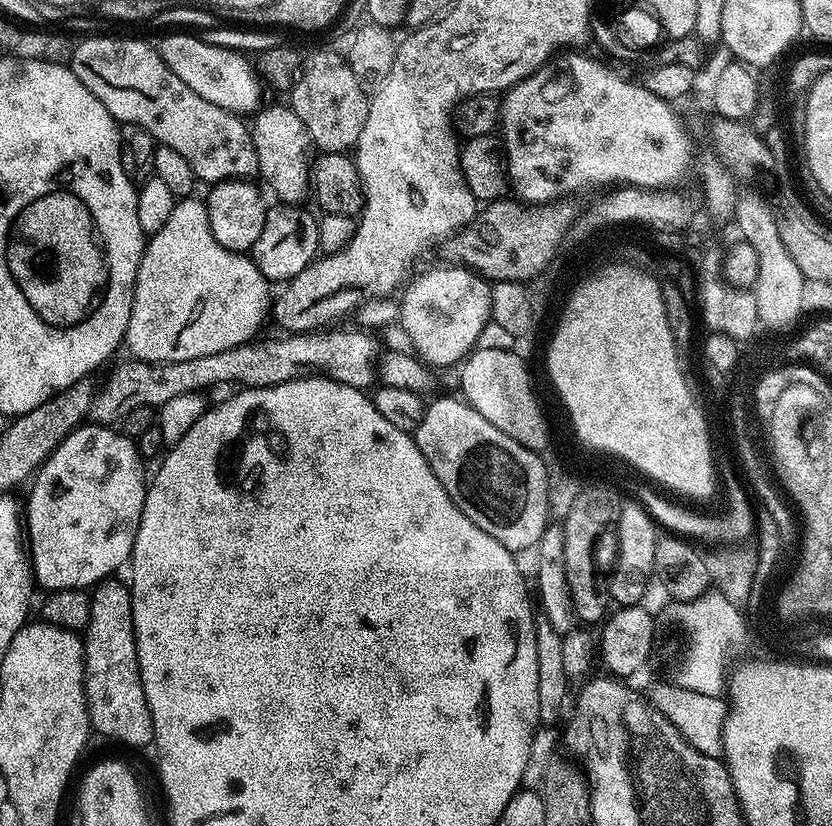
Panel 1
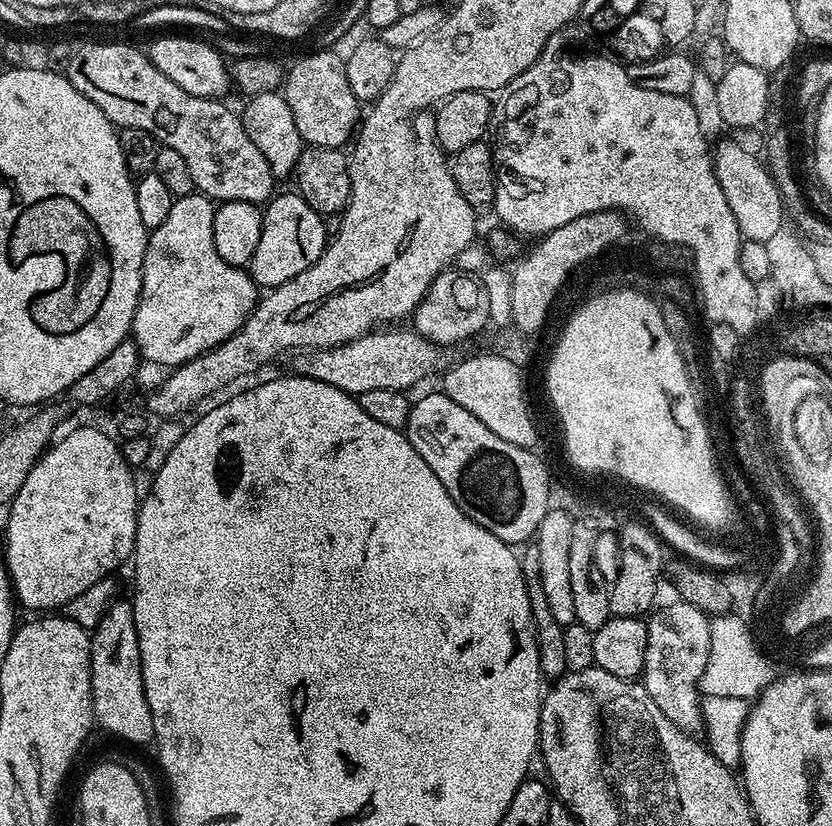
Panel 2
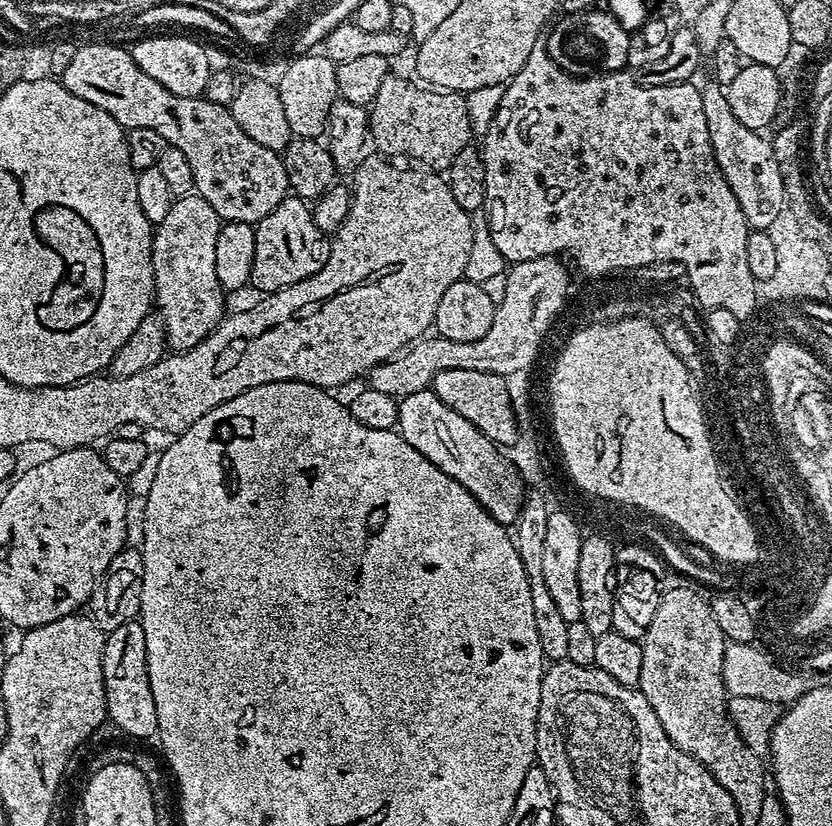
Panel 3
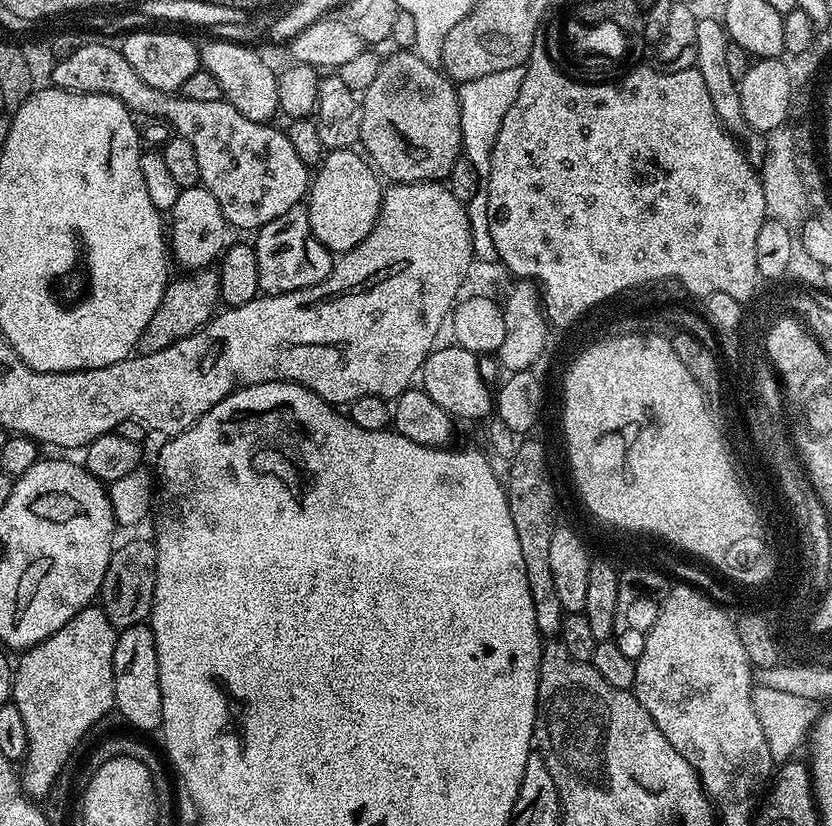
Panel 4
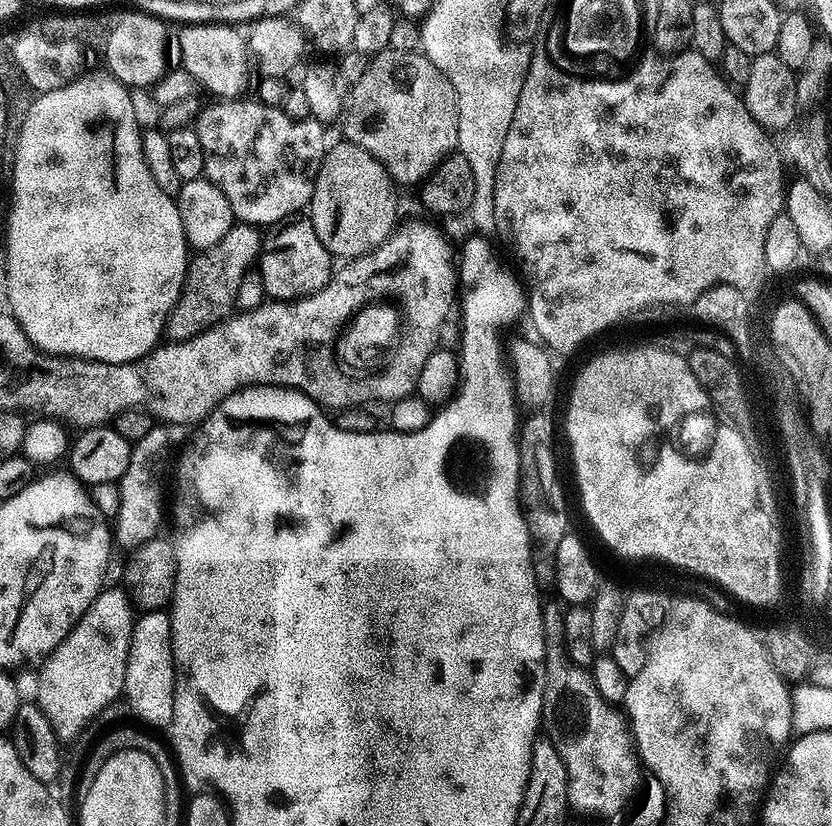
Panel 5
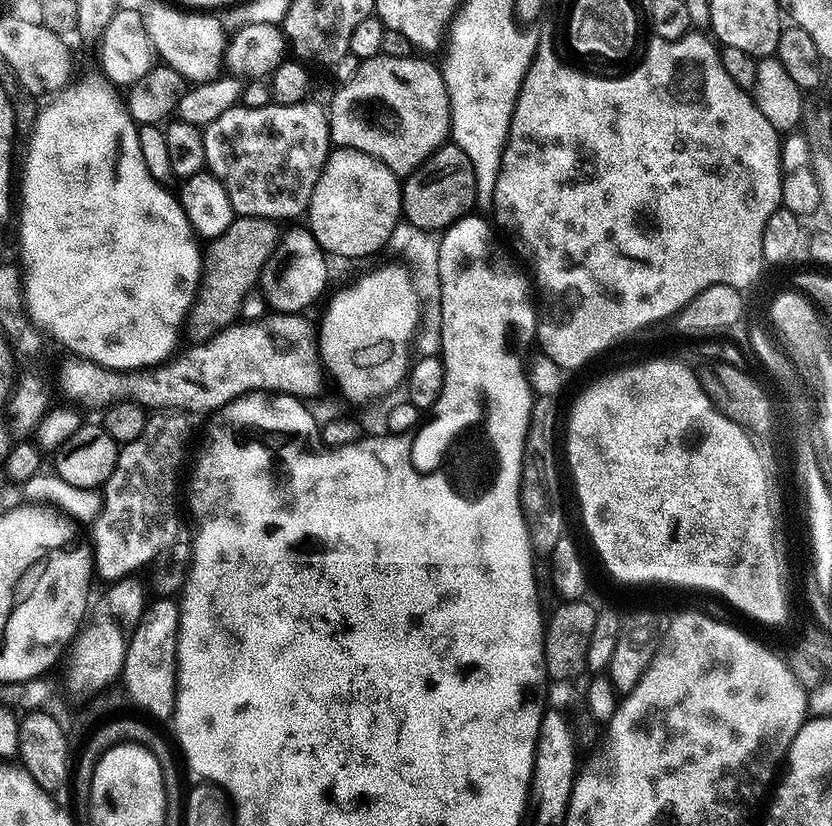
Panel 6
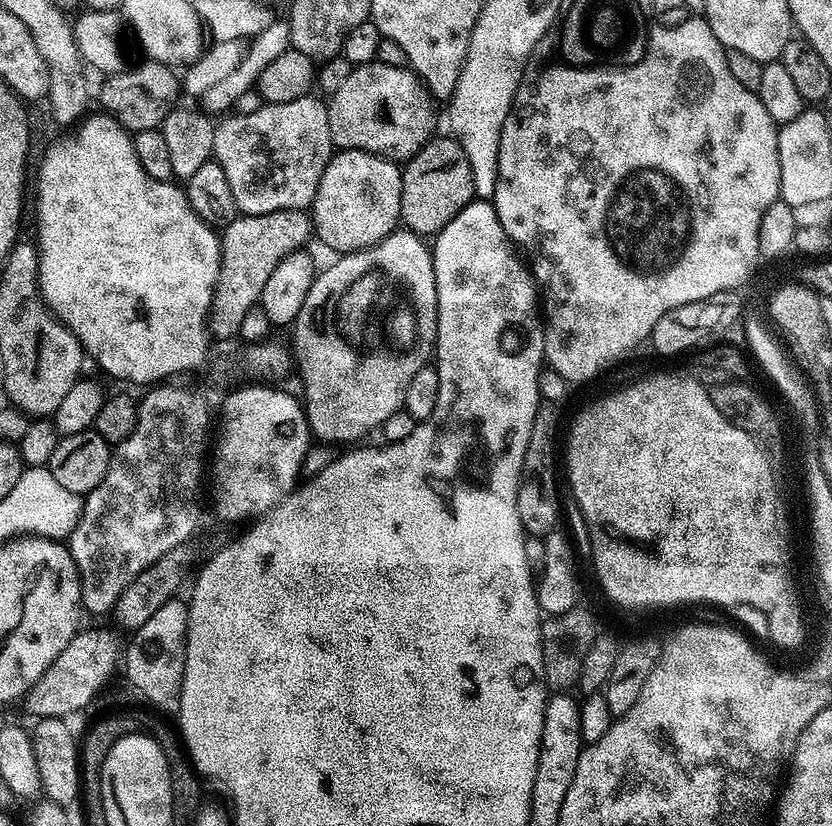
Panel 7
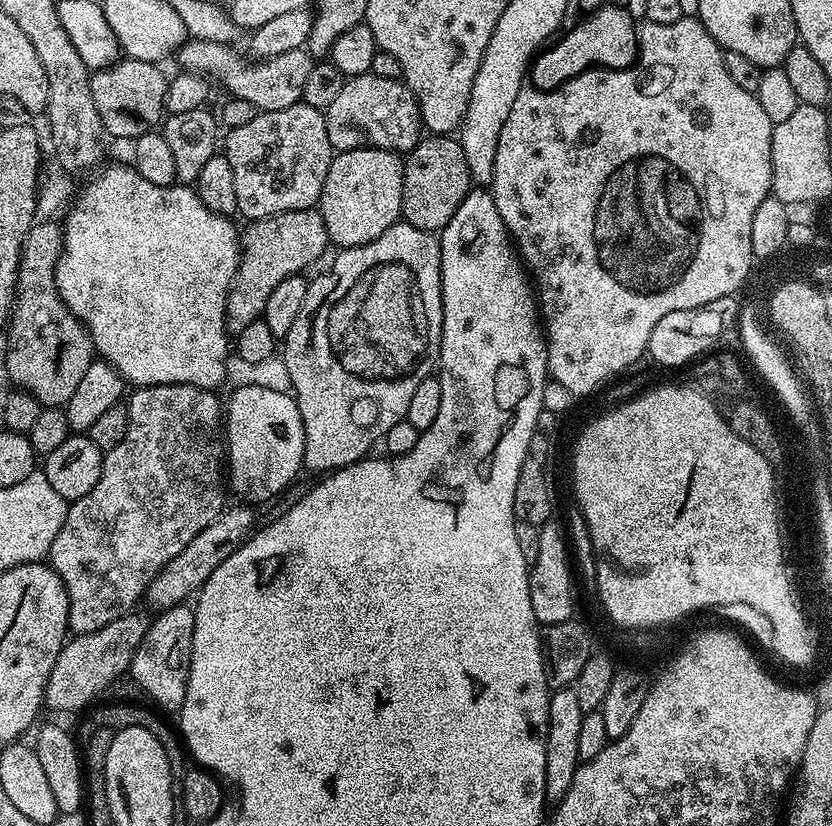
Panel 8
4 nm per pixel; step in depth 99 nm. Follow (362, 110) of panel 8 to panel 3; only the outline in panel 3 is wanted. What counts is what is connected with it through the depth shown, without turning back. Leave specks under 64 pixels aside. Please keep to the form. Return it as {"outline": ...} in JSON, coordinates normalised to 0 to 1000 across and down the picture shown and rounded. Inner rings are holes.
{"outline":[[[476,90],[466,91],[464,99],[459,99],[459,109],[454,109],[450,127],[450,169],[452,165],[453,172],[466,184],[481,184],[487,179],[493,188],[511,194],[514,197],[511,200],[537,205],[546,186],[564,178],[570,169],[561,120],[550,111],[529,110],[499,100],[486,102],[481,107]],[[481,131],[486,134],[486,174],[481,171]]]}

